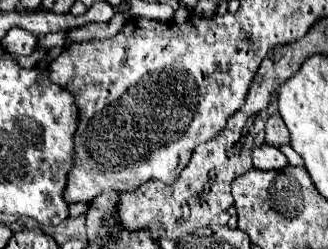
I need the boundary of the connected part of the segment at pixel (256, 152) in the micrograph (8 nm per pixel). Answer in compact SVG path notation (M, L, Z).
M269 144L251 148L251 158L253 158L253 168L257 170L281 170L287 166L287 158L279 152L279 148Z

